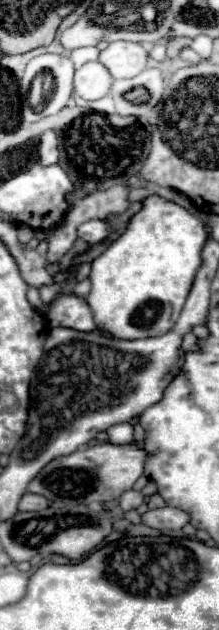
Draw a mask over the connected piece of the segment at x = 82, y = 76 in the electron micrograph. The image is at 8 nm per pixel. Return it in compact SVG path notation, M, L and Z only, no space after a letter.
M91 61L77 71L75 93L81 95L83 99L101 99L103 95L109 93L109 89L111 89L111 77L107 75L101 63Z

